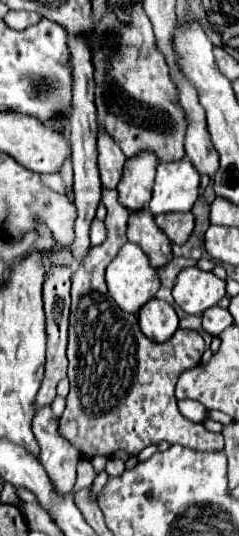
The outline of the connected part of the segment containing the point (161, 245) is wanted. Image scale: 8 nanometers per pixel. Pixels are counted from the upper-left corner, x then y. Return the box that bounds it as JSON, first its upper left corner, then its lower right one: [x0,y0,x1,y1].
[128,209,172,267]

